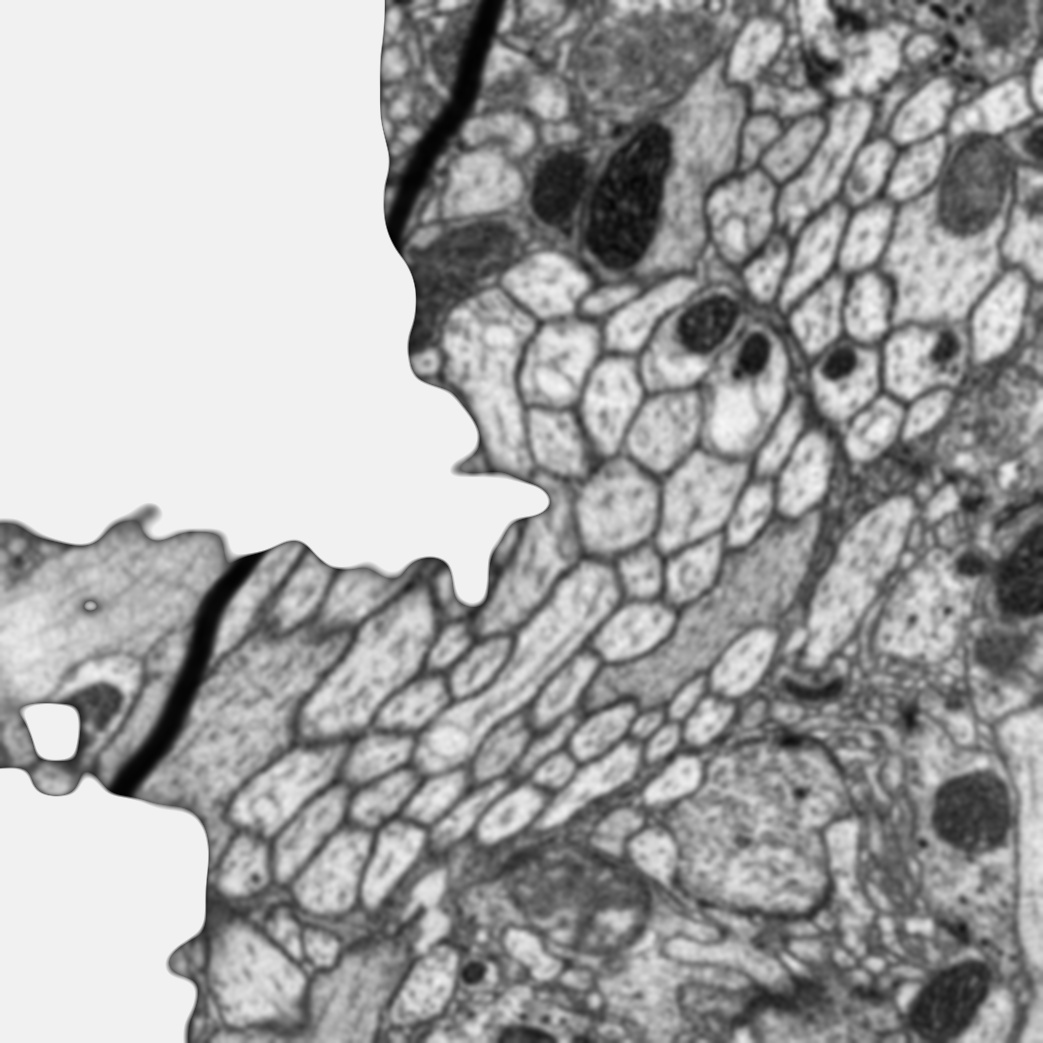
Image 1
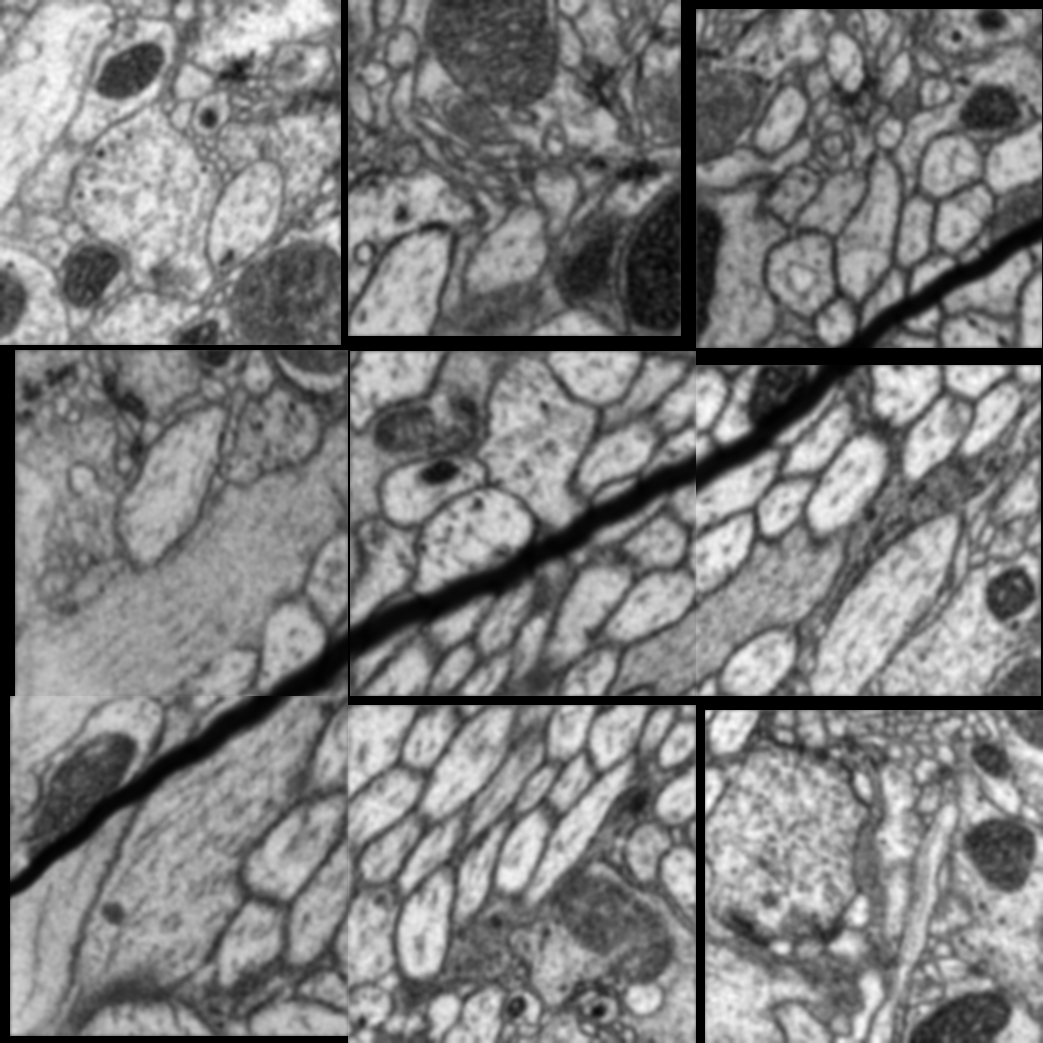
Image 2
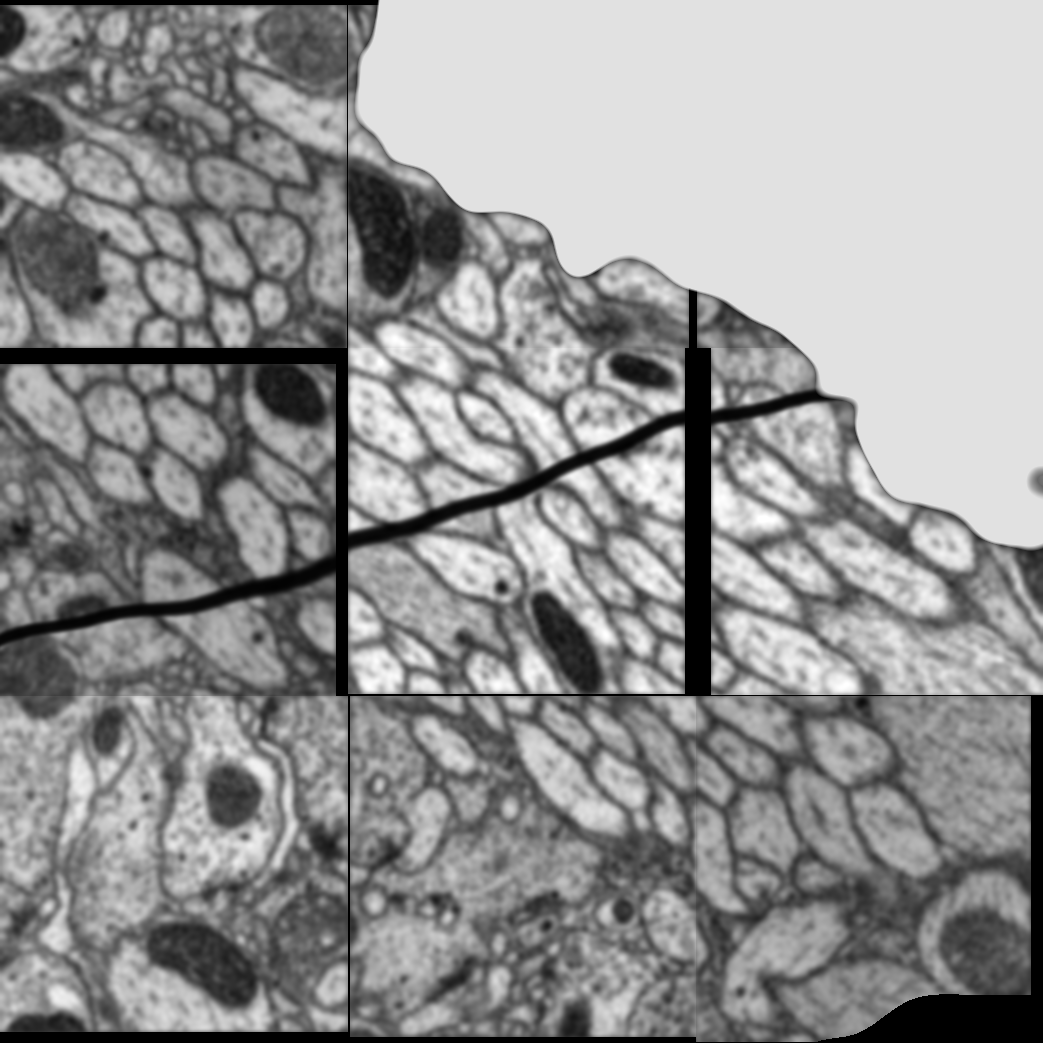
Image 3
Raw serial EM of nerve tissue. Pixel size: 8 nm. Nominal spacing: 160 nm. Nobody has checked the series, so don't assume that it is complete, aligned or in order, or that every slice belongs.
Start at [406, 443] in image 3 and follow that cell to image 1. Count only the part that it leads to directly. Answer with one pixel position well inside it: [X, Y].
[667, 427]

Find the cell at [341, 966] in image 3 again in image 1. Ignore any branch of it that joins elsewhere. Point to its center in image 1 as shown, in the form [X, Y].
[737, 952]

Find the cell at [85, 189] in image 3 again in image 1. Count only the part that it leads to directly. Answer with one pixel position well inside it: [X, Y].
[924, 111]

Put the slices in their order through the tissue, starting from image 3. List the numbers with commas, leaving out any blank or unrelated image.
3, 2, 1

